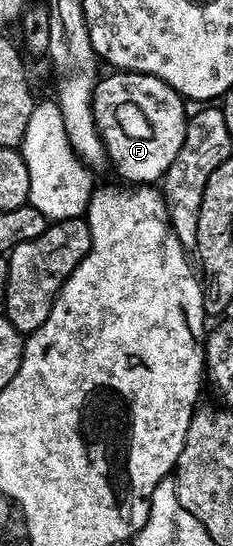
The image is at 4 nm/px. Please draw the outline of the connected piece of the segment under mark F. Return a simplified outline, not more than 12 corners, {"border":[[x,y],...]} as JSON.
{"border":[[157,76],[97,79],[94,122],[121,181],[178,158],[185,97]]}

